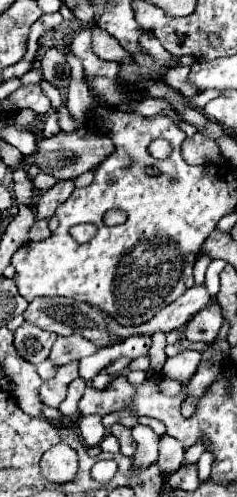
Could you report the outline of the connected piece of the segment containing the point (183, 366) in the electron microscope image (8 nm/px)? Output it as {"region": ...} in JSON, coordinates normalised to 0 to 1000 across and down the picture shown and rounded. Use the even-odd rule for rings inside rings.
{"region":[[[776,704],[776,708],[751,708],[743,716],[726,716],[726,720],[700,724],[700,732],[684,740],[684,753],[700,761],[717,761],[717,765],[743,765],[743,769],[776,773],[827,748],[835,728],[844,728],[844,708]]]}

